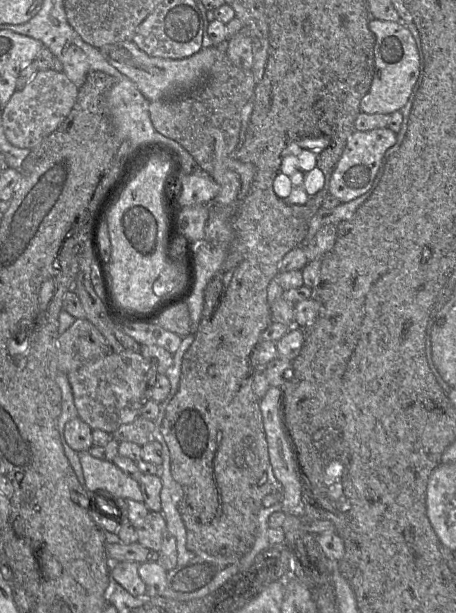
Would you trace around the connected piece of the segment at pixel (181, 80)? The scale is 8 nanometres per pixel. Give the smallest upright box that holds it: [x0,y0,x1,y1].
[98,41,223,102]

